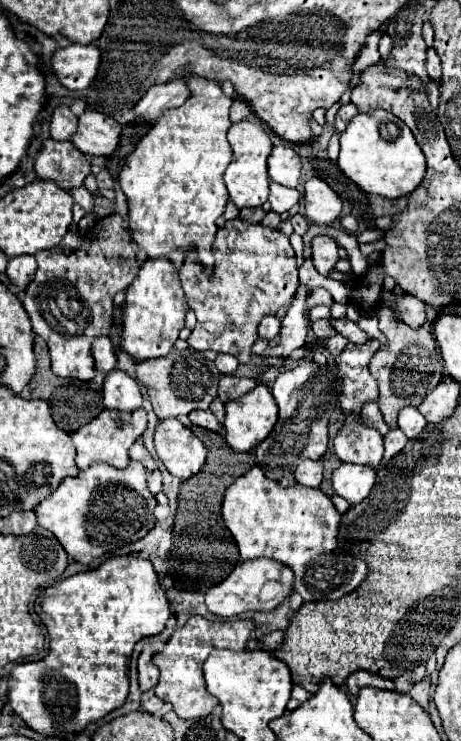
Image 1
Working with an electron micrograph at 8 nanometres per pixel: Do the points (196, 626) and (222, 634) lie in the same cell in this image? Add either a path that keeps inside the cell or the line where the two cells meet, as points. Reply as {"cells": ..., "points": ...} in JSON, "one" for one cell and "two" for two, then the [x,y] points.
{"cells":"one","points":[[207,634]]}

